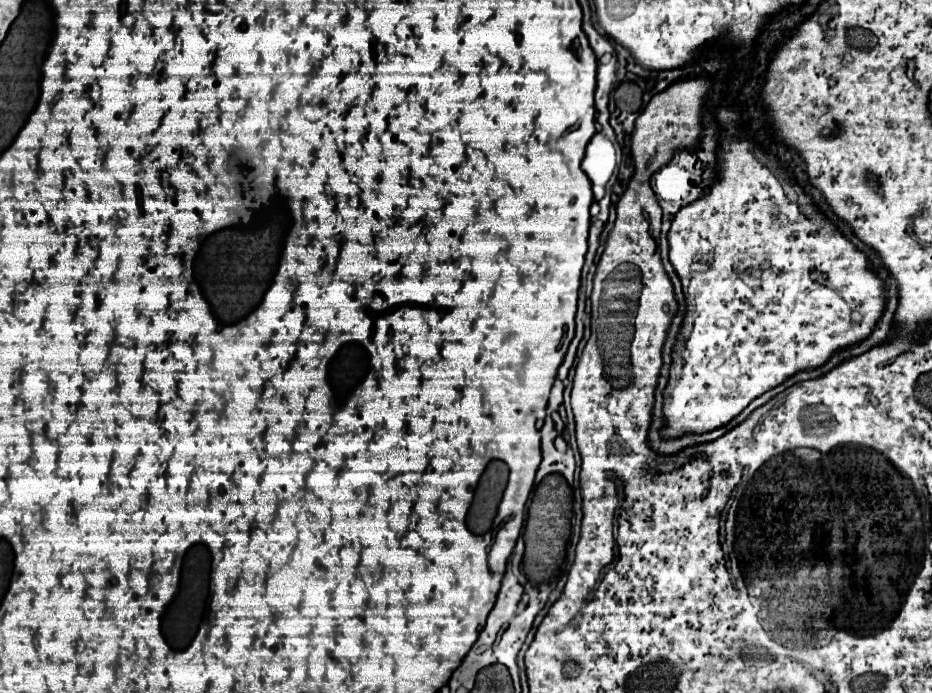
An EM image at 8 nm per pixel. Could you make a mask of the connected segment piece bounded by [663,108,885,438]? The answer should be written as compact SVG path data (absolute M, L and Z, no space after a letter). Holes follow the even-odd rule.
M719 110L717 112L717 120L719 124L725 128L725 132L721 134L721 158L719 158L719 178L713 184L711 192L707 196L703 196L701 200L695 200L693 204L681 208L671 224L669 230L669 260L673 264L673 268L677 270L681 284L683 284L683 292L685 292L685 300L687 300L687 314L685 320L681 324L681 332L679 338L673 346L673 364L671 364L671 378L669 384L665 388L665 404L663 404L663 414L665 414L665 436L683 436L687 432L707 432L713 428L719 428L723 424L727 424L733 416L737 416L753 398L757 398L759 394L771 390L773 386L781 384L785 378L793 376L799 370L807 370L807 368L817 368L823 362L829 360L829 356L845 346L851 346L859 340L863 340L875 326L875 322L879 320L883 306L885 306L885 292L883 292L883 284L881 280L873 274L873 270L867 264L867 256L861 254L847 238L843 238L843 234L839 234L835 230L835 226L817 212L817 208L813 206L811 198L807 194L801 192L801 188L797 184L793 184L791 174L769 154L761 152L759 148L755 148L753 144L749 144L749 140L737 136L737 126L739 126L739 114L735 110ZM697 264L705 264L707 270L701 272L697 270ZM747 268L761 268L759 280L761 286L757 290L753 290L751 286L747 286L741 278L741 270ZM811 270L823 270L823 282L813 280Z

